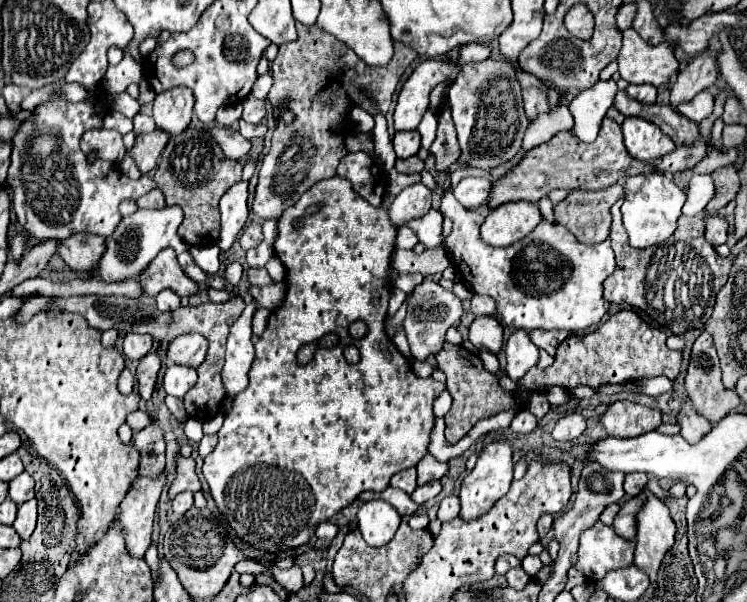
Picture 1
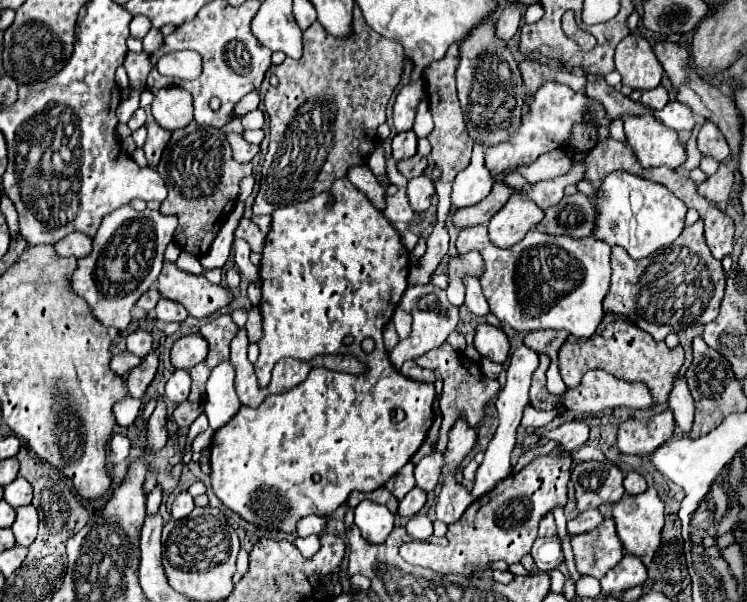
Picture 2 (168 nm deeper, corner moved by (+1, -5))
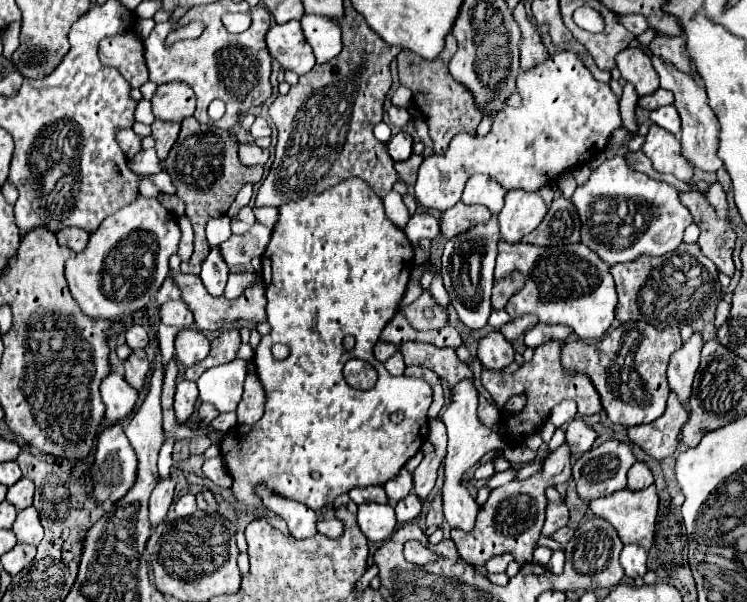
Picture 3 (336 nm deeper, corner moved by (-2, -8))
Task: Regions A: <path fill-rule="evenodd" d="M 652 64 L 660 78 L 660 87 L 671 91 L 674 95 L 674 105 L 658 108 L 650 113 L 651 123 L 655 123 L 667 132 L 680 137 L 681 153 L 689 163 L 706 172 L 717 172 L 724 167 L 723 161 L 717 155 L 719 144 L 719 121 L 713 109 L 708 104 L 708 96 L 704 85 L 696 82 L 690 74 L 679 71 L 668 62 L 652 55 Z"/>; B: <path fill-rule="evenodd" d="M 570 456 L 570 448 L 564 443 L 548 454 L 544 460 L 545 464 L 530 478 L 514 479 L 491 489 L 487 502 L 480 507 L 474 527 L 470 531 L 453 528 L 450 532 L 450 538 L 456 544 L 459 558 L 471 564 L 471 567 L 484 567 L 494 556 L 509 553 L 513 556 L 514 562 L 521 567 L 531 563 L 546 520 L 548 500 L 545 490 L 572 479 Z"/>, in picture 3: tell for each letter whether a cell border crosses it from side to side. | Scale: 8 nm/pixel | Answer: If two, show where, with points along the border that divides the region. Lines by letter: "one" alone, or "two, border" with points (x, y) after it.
A: two, border (674, 105), (673, 107), (679, 116), (679, 135)
B: one

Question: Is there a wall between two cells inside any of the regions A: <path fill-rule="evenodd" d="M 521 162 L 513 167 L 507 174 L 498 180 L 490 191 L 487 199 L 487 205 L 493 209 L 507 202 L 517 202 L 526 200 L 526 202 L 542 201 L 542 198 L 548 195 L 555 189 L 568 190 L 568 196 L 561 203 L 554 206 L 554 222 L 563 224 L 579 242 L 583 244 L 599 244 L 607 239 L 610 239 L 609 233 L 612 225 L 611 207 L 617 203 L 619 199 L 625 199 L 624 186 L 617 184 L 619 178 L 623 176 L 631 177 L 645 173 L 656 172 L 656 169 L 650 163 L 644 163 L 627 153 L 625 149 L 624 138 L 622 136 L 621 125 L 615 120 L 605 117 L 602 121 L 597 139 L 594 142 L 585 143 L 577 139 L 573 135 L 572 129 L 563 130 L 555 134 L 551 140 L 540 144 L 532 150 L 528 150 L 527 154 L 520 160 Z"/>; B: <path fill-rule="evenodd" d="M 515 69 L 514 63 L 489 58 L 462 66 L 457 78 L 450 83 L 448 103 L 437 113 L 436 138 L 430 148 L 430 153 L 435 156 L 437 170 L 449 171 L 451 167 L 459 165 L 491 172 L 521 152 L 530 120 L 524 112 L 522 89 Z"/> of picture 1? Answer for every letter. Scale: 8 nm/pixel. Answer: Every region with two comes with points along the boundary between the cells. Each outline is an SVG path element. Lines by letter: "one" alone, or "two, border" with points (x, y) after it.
A: two, border (616, 183), (600, 189), (576, 188), (568, 191)
B: two, border (447, 104), (459, 147), (459, 154), (455, 160), (456, 164)

